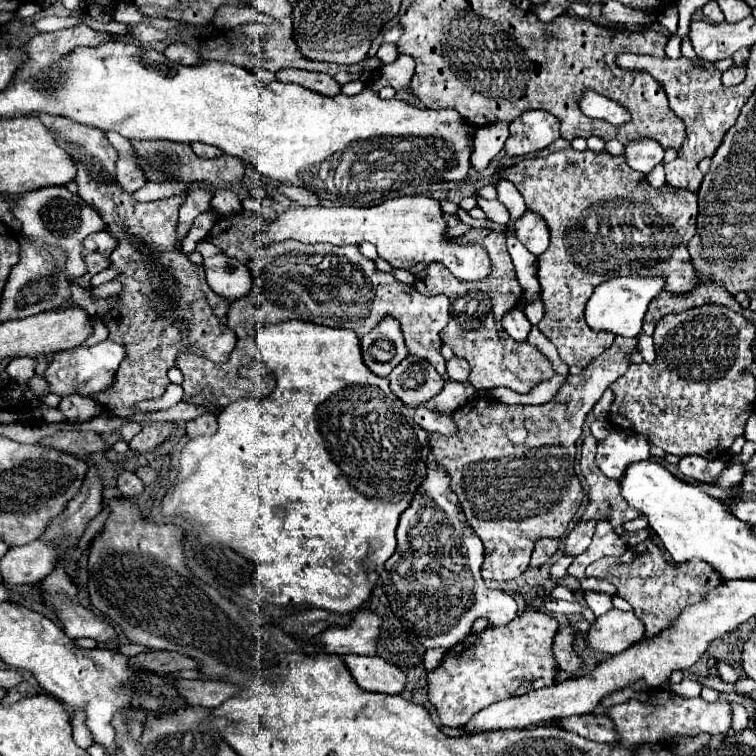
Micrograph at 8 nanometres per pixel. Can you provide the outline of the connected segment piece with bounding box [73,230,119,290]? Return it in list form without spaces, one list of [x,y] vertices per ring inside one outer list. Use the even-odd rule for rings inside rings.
[[[109,230],[89,234],[83,240],[83,250],[81,250],[81,258],[87,266],[87,272],[81,278],[73,278],[73,282],[85,290],[91,290],[91,276],[111,266],[109,256],[117,248],[117,244],[119,240]]]

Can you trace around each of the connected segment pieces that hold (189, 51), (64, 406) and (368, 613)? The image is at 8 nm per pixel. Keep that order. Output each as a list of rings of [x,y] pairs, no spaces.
[[[175,42],[175,44],[167,46],[167,50],[165,50],[163,54],[165,54],[171,62],[179,62],[179,64],[185,64],[185,66],[199,64],[197,52],[195,52],[189,44],[183,44],[183,42]]]
[[[81,396],[61,398],[59,408],[71,422],[87,422],[89,418],[101,414],[101,406],[95,404],[93,398],[81,398]]]
[[[365,608],[353,614],[353,622],[347,630],[325,630],[321,636],[321,646],[339,656],[375,656],[381,626],[383,618],[375,610]]]

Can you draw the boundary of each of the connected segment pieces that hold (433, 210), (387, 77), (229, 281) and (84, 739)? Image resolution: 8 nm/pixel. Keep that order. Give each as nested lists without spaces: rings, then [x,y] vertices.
[[[399,196],[387,200],[379,206],[371,208],[357,208],[357,206],[339,206],[339,208],[323,208],[323,206],[291,206],[289,210],[271,218],[257,234],[257,246],[265,248],[283,240],[299,240],[305,244],[315,242],[329,242],[333,246],[343,244],[363,244],[371,242],[377,246],[379,258],[389,262],[393,268],[409,270],[411,274],[423,270],[429,262],[443,262],[451,274],[459,280],[479,282],[487,278],[489,272],[489,258],[483,246],[459,246],[445,232],[445,220],[441,206],[435,198],[427,196]]]
[[[399,56],[393,64],[383,66],[369,82],[369,88],[373,92],[379,92],[385,86],[391,86],[395,90],[407,90],[409,92],[409,80],[413,76],[413,68],[415,68],[415,60],[407,58],[407,56]]]
[[[217,254],[203,260],[205,278],[209,288],[227,298],[241,298],[251,290],[251,274],[249,270],[235,258],[225,258],[225,254]]]
[[[81,710],[75,712],[71,724],[73,724],[73,740],[75,740],[75,744],[79,748],[89,748],[93,744],[93,734],[85,726],[85,714]]]

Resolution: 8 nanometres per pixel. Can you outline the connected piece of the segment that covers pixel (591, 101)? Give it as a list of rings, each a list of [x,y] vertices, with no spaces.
[[[585,90],[579,98],[579,108],[587,118],[593,120],[605,120],[613,126],[621,126],[625,122],[631,120],[629,110],[625,110],[623,106],[619,106],[617,102],[613,102],[611,98],[593,92],[593,90]]]

